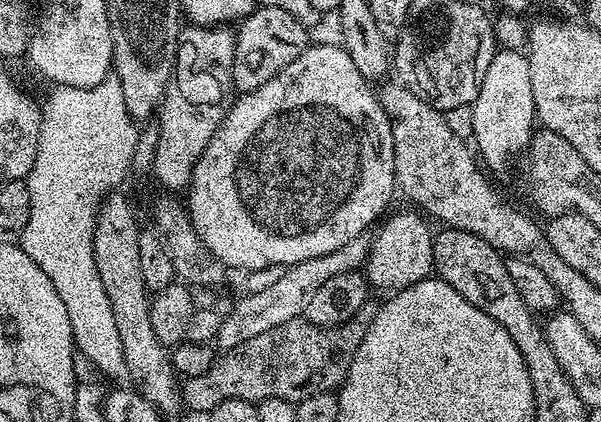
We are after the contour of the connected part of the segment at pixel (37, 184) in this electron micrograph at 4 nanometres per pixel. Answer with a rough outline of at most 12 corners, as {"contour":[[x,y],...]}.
{"contour":[[113,72],[52,85],[17,244],[78,353],[130,381],[93,260],[140,131]]}

